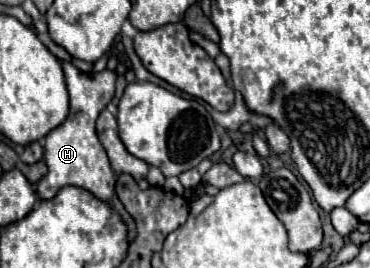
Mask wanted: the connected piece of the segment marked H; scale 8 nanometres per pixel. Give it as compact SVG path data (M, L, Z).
M63 62L65 82L69 90L69 116L67 120L47 134L45 142L45 164L49 168L47 176L37 184L37 196L41 200L51 200L63 186L79 186L97 196L99 200L111 204L115 196L115 172L109 166L107 154L97 138L95 122L101 110L113 100L115 94L115 72L103 70L101 74L89 76L79 72L73 64Z

